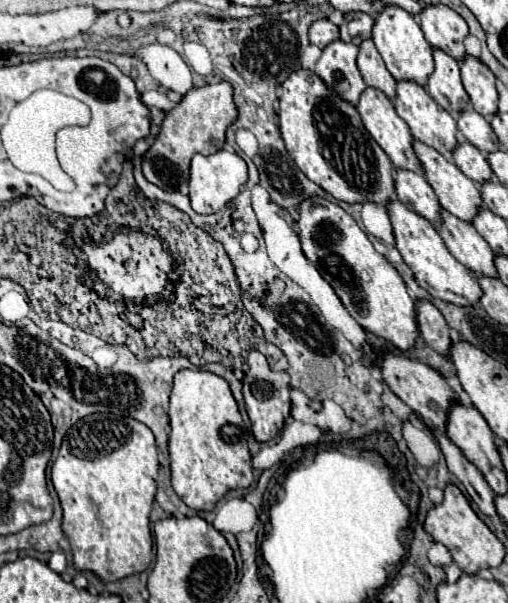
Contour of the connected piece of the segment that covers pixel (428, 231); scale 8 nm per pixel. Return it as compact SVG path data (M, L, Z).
M394 199L388 205L388 215L390 215L392 227L394 227L396 247L398 247L400 255L402 255L404 263L414 271L416 283L422 289L426 289L432 297L442 299L446 303L454 303L458 307L474 307L474 305L480 303L482 289L480 289L478 281L474 279L472 271L466 269L458 259L452 257L446 243L442 241L442 237L438 235L438 231L434 229L434 225L430 221L416 215L414 211L410 211L398 199Z

